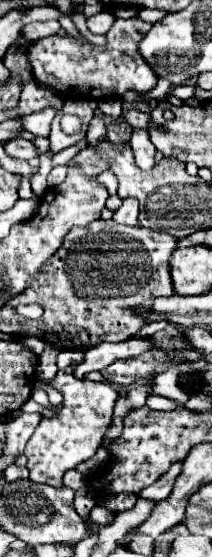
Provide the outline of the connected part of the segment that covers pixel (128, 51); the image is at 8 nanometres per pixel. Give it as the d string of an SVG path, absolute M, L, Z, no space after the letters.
M133 17L133 19L115 19L111 31L107 33L107 45L99 47L99 45L83 45L71 37L45 37L39 39L37 43L31 45L29 49L29 61L33 65L33 75L39 83L63 93L63 95L81 95L87 91L97 91L97 97L121 97L125 91L137 91L137 93L145 93L149 89L155 87L157 83L157 75L151 71L151 67L147 63L143 63L143 57L137 51L139 41L143 39L143 35L151 29L151 23L143 23L141 19Z

